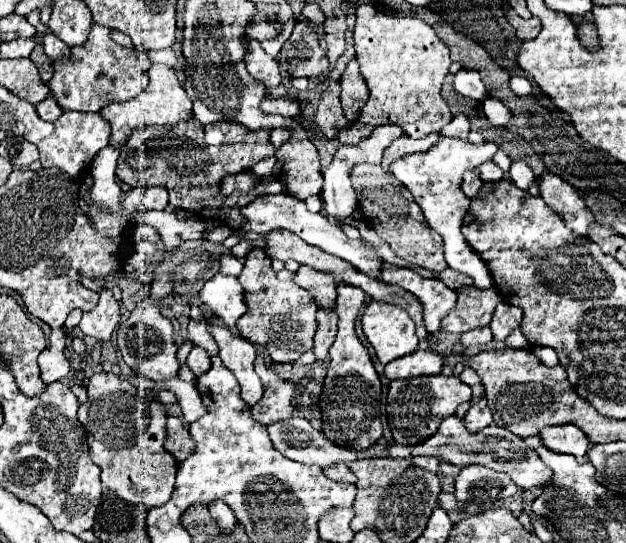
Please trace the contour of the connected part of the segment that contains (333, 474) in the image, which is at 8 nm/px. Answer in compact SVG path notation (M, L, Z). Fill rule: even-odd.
M337 465L337 467L327 467L325 469L327 477L333 481L341 481L341 483L355 483L355 475L345 467L345 465Z

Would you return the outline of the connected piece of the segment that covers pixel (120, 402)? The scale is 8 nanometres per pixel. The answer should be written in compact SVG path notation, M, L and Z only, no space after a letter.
M95 373L89 381L89 399L79 407L79 421L87 431L87 443L91 449L91 459L95 465L101 467L101 481L103 485L113 491L117 497L129 503L139 503L145 509L165 505L173 495L177 461L171 453L165 451L165 437L167 437L167 413L165 407L155 399L155 395L147 395L135 389L127 379L117 377L113 373Z

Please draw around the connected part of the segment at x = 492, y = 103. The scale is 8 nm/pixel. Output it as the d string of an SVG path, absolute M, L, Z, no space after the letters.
M485 97L483 113L489 119L489 123L495 125L495 127L503 127L503 125L507 125L513 119L513 113L495 97Z

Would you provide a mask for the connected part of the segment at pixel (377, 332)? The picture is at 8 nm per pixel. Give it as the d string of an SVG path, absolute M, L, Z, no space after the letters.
M371 301L361 323L363 333L383 365L417 349L419 339L415 335L415 323L403 309L397 309L395 305Z

